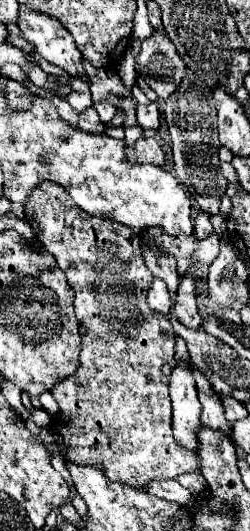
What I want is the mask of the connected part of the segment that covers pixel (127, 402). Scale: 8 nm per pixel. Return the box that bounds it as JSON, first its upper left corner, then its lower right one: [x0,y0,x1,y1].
[23,180,199,492]

